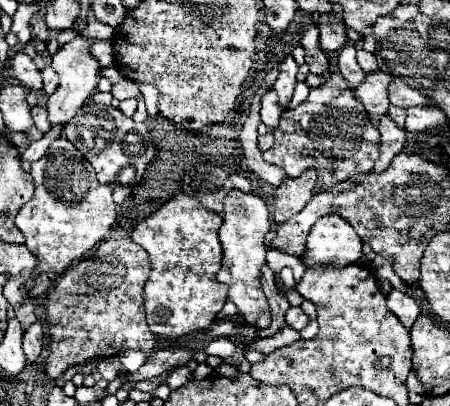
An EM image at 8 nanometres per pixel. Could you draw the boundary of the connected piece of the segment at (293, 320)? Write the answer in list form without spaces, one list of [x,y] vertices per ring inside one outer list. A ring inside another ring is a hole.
[[[290,307],[288,313],[286,313],[286,323],[290,327],[294,327],[296,331],[302,331],[308,325],[308,317],[300,307]]]

